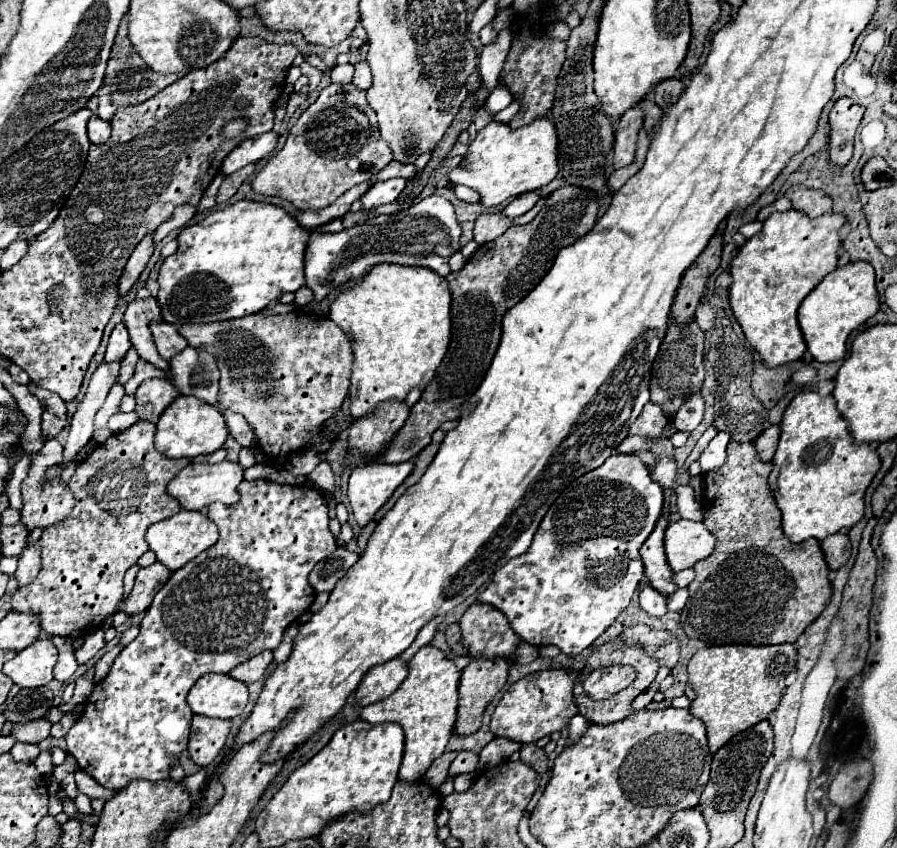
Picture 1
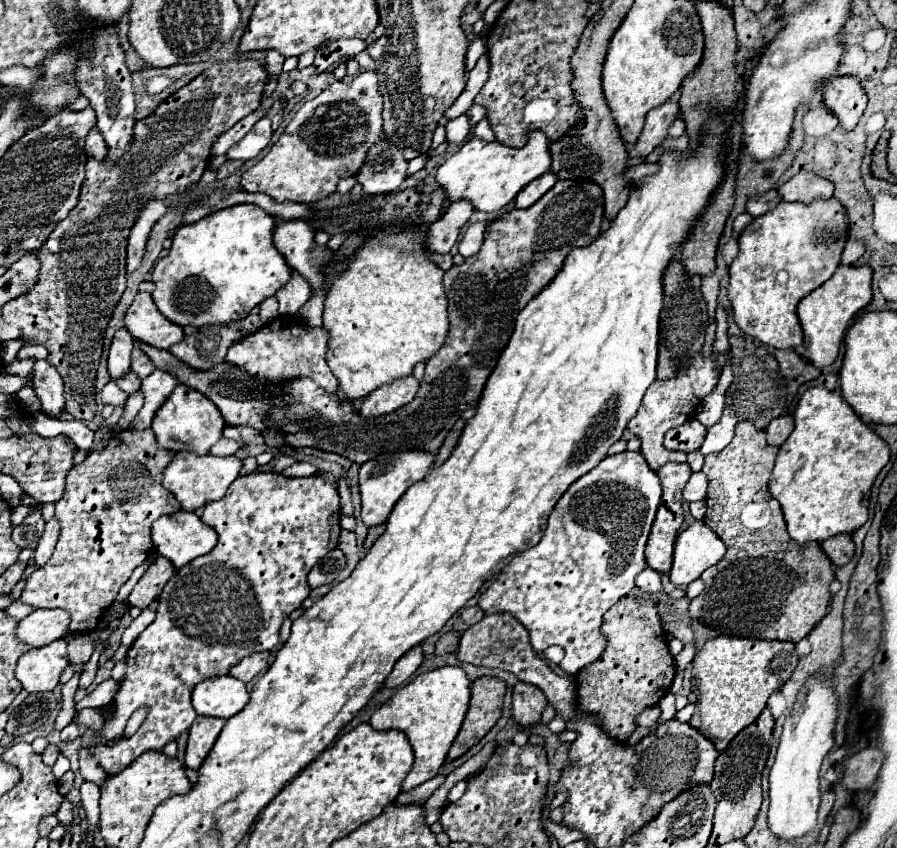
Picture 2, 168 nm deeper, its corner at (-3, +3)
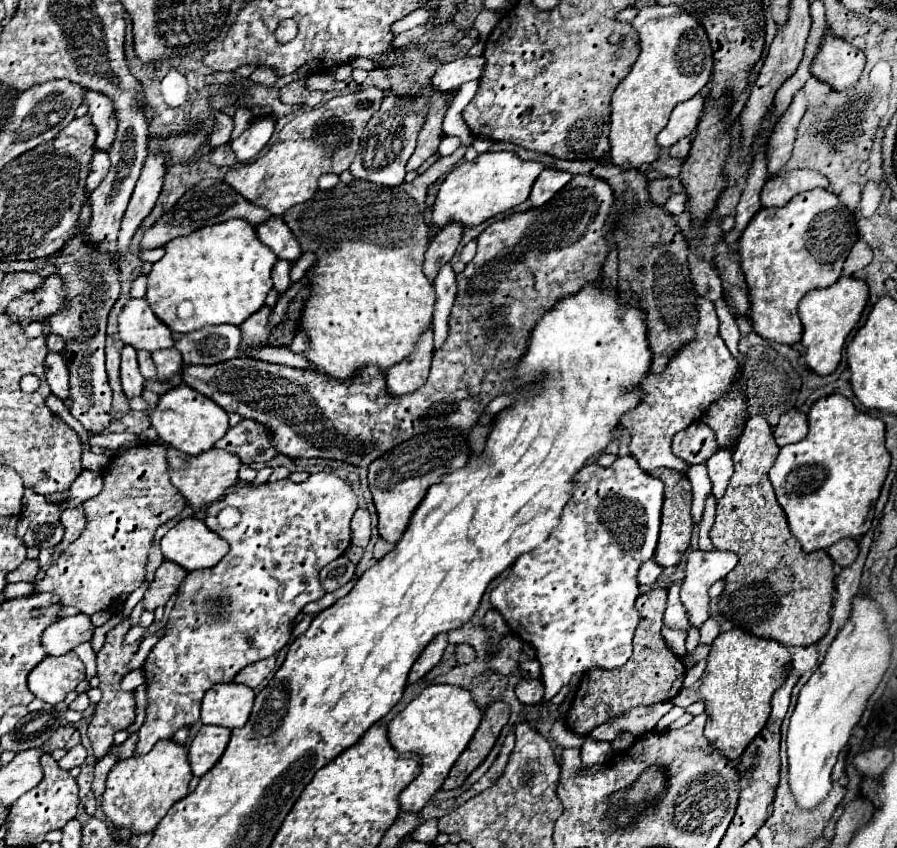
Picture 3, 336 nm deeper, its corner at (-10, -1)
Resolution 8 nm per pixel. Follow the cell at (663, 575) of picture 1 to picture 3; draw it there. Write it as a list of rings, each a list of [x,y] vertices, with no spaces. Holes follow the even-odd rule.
[[[659,468],[659,470],[651,470],[651,476],[663,480],[665,484],[665,502],[663,502],[663,516],[661,516],[661,534],[659,534],[659,542],[657,542],[657,550],[655,550],[655,562],[663,568],[669,566],[677,566],[681,562],[683,552],[689,546],[691,540],[691,530],[693,530],[693,518],[691,518],[691,484],[689,478],[685,474],[679,474],[671,468]]]

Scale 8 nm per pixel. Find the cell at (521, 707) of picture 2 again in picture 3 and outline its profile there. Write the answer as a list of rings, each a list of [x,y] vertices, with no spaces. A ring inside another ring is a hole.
[[[521,680],[515,694],[523,704],[537,704],[543,700],[543,684],[541,680]]]

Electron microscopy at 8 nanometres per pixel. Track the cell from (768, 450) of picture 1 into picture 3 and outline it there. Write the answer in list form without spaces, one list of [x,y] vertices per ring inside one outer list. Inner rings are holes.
[[[789,410],[787,414],[783,414],[779,424],[775,426],[773,436],[779,446],[787,446],[787,444],[803,440],[807,436],[807,432],[809,432],[807,416],[799,410]]]

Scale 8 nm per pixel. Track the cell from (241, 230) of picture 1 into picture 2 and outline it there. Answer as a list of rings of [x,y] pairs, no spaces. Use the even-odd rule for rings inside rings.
[[[254,204],[224,208],[200,222],[178,228],[168,256],[158,260],[152,270],[156,308],[178,326],[198,328],[244,318],[290,278],[290,266],[272,244],[274,228],[276,220]]]

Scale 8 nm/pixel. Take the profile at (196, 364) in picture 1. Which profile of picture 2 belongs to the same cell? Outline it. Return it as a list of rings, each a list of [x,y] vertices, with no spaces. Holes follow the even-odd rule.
[[[250,312],[240,322],[234,322],[230,326],[208,326],[202,328],[190,336],[186,336],[182,342],[170,348],[170,352],[186,362],[188,366],[196,370],[210,370],[212,366],[220,364],[228,352],[228,346],[236,342],[238,338],[252,334],[264,326],[256,312]]]

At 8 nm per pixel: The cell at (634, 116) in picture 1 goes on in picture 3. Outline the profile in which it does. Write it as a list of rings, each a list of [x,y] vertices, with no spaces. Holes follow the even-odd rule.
[[[707,88],[701,90],[697,96],[693,96],[691,100],[685,100],[675,106],[675,110],[669,118],[669,124],[657,134],[657,144],[663,150],[671,148],[677,140],[691,136],[695,132],[697,122],[699,122],[699,114],[703,112],[705,96],[707,96]]]

